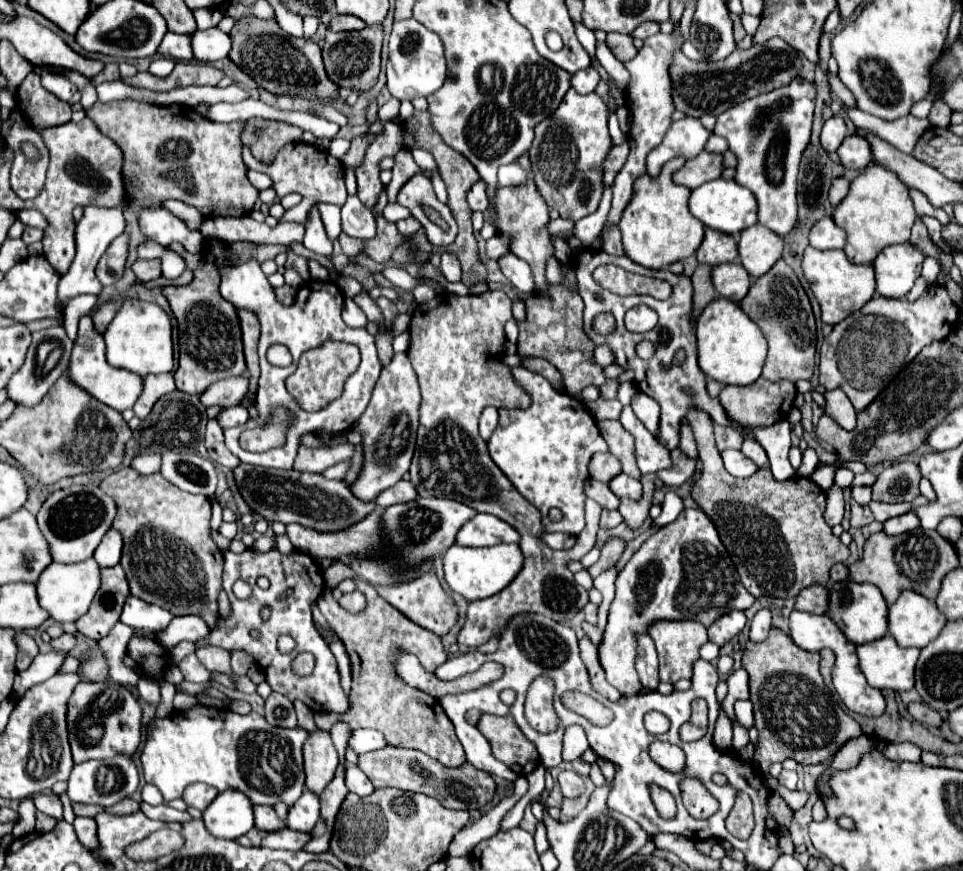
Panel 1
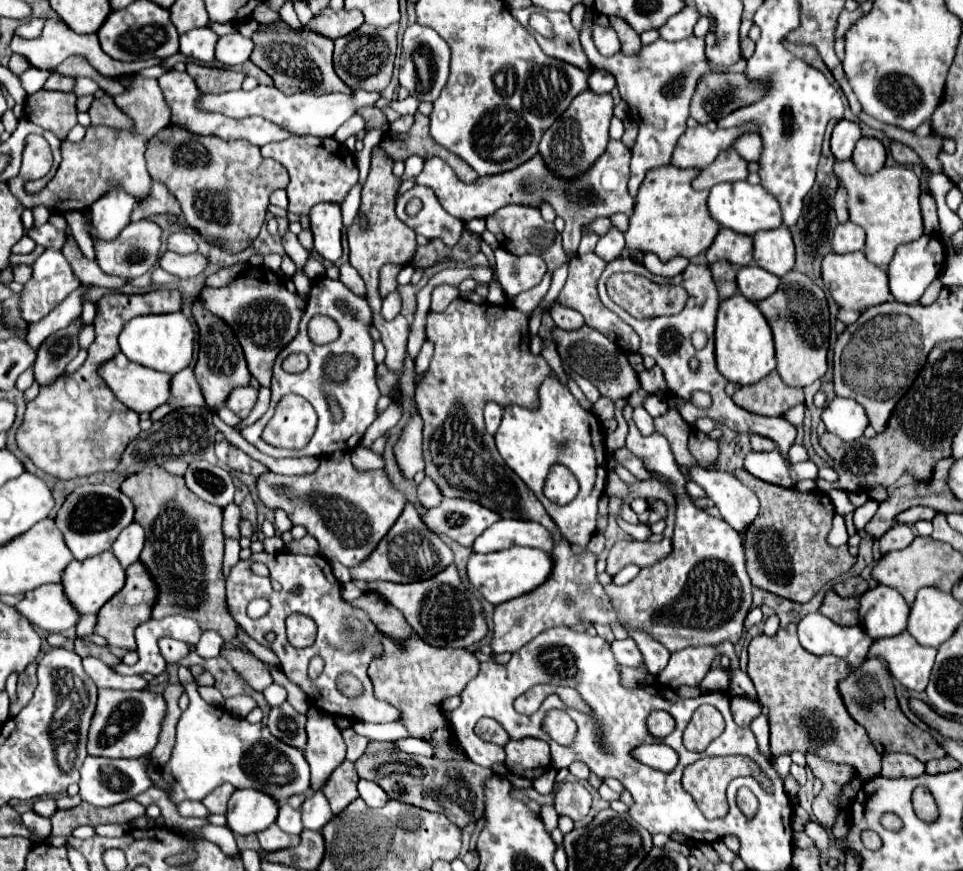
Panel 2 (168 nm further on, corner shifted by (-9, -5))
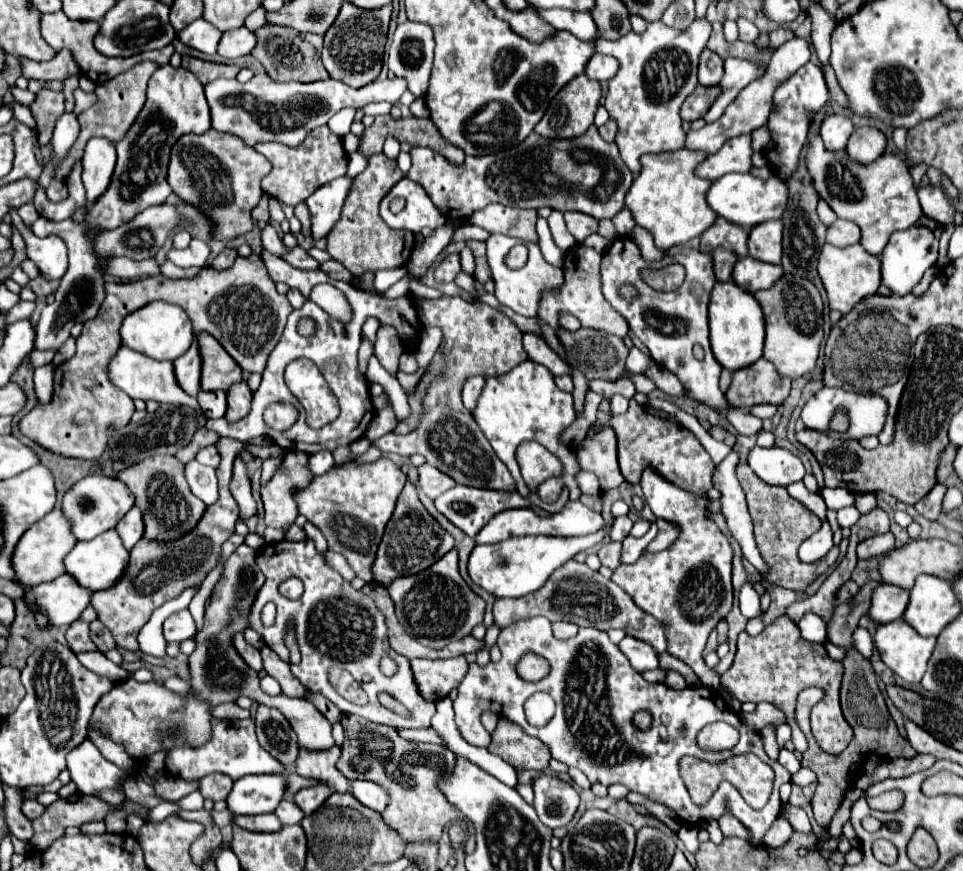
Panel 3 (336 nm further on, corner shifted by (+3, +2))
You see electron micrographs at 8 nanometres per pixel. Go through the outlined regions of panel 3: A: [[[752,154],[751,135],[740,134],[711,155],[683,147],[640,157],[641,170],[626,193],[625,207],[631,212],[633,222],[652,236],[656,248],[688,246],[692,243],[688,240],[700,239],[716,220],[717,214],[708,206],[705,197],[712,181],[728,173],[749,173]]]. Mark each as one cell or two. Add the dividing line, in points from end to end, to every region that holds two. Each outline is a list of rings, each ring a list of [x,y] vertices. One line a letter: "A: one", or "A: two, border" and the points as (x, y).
A: two, border (706, 155), (695, 167), (694, 173), (711, 181)

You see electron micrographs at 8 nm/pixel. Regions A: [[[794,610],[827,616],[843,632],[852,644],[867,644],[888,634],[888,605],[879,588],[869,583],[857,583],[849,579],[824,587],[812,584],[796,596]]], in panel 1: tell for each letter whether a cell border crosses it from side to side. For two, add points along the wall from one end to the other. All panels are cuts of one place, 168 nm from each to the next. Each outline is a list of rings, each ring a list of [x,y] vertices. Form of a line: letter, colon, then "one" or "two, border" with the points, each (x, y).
A: two, border (828, 587), (827, 605), (824, 614)

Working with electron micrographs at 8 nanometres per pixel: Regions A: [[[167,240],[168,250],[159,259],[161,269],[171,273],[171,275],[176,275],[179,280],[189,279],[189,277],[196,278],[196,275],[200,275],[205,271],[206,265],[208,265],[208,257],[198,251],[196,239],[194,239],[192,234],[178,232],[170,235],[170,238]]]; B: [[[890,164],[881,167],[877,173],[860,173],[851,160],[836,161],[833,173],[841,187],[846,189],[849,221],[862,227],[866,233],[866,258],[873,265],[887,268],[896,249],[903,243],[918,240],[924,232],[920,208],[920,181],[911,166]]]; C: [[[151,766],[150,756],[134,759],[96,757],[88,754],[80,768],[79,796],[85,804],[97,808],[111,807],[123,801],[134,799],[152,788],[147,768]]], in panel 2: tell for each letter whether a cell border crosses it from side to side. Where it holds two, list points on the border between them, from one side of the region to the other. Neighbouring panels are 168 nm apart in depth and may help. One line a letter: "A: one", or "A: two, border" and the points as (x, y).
A: two, border (168, 250), (180, 254), (198, 251)
B: one
C: one

